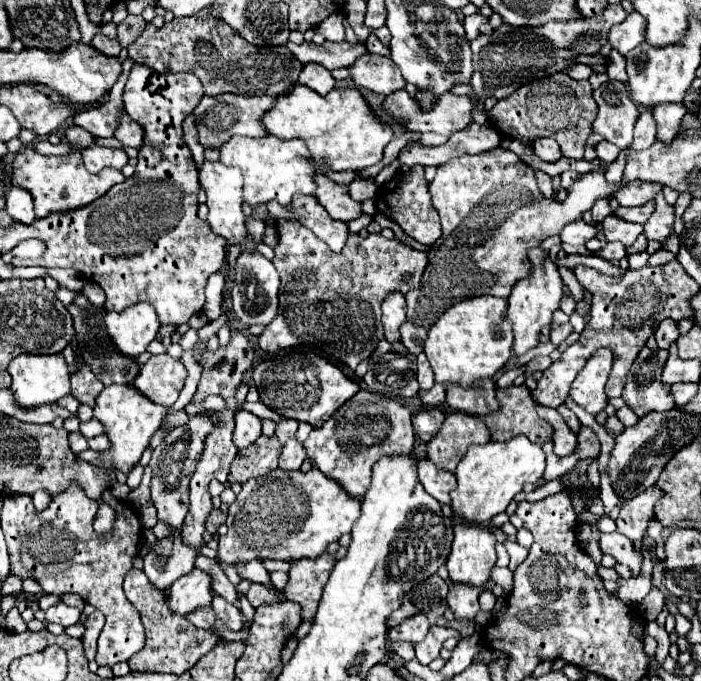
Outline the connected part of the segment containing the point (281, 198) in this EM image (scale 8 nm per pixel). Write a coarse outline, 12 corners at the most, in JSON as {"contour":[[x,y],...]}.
{"contour":[[231,137],[239,167],[251,207],[313,195],[307,147],[279,137]]}

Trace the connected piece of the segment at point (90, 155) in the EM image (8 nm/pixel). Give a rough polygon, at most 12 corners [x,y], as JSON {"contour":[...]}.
{"contour":[[87,147],[83,163],[87,171],[103,167],[123,169],[127,155],[123,149]]}

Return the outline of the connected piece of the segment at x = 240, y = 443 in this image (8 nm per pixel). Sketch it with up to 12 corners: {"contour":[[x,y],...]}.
{"contour":[[249,411],[235,413],[233,441],[239,449],[261,437],[261,419]]}

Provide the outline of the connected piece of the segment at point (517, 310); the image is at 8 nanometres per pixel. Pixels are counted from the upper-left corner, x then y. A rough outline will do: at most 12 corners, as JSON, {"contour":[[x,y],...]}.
{"contour":[[531,249],[507,303],[513,355],[539,345],[563,297],[557,265]]}

